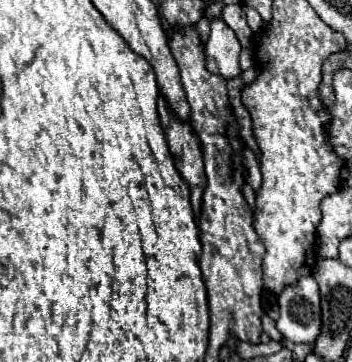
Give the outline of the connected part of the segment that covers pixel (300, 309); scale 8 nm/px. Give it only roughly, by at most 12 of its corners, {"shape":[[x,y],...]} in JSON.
{"shape":[[313,275],[277,299],[277,329],[293,343],[313,345],[321,329]]}

